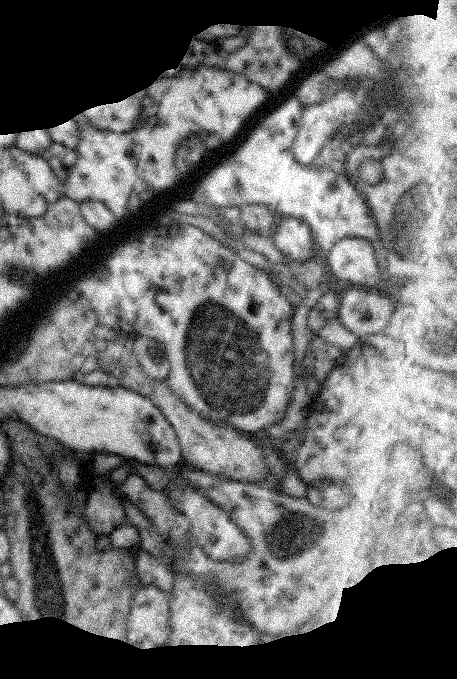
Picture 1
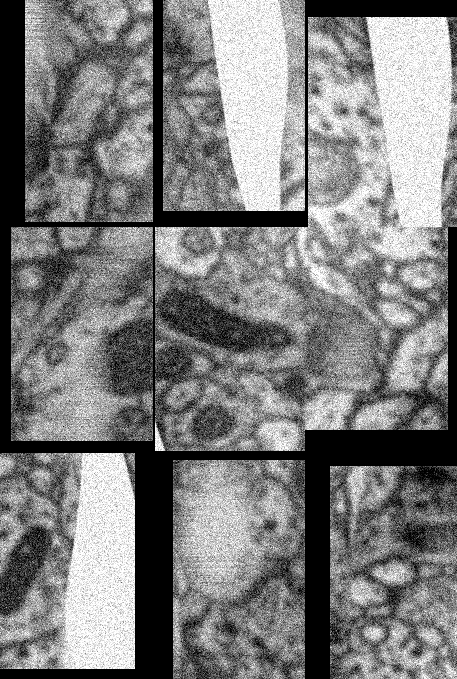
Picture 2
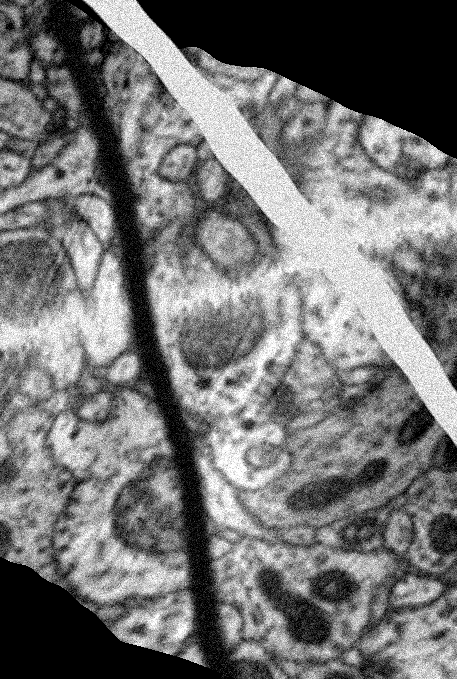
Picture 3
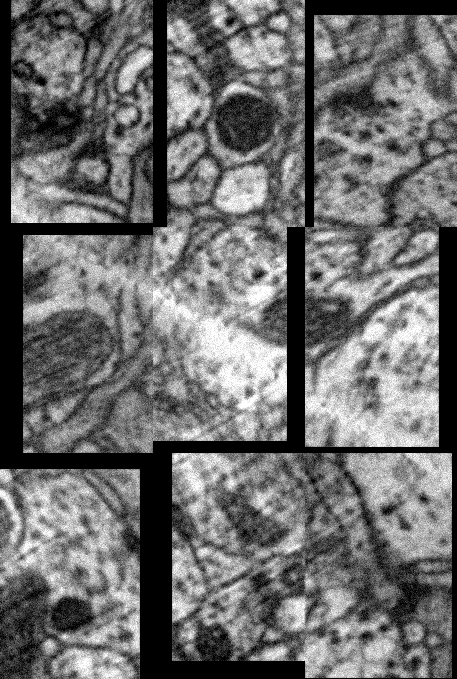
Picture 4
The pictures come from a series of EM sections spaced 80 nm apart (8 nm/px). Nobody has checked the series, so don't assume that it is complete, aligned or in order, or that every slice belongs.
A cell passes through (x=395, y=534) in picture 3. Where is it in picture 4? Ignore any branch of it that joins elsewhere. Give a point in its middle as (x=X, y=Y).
(x=219, y=569)

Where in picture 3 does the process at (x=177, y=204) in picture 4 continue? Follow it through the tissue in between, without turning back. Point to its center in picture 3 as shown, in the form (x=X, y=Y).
(x=85, y=249)

